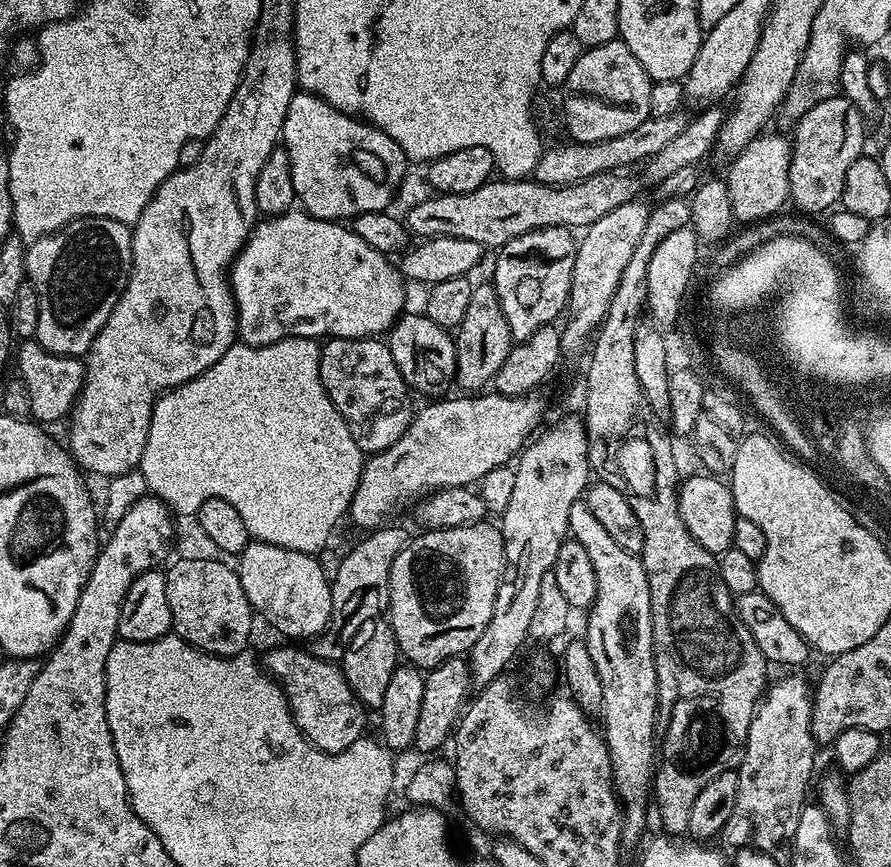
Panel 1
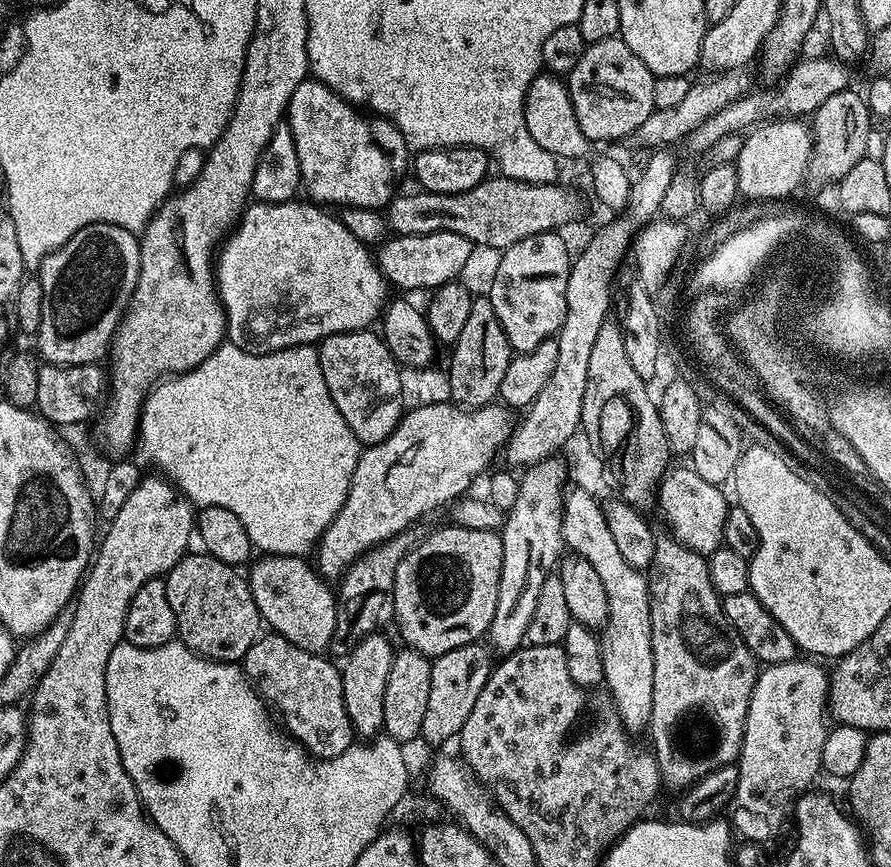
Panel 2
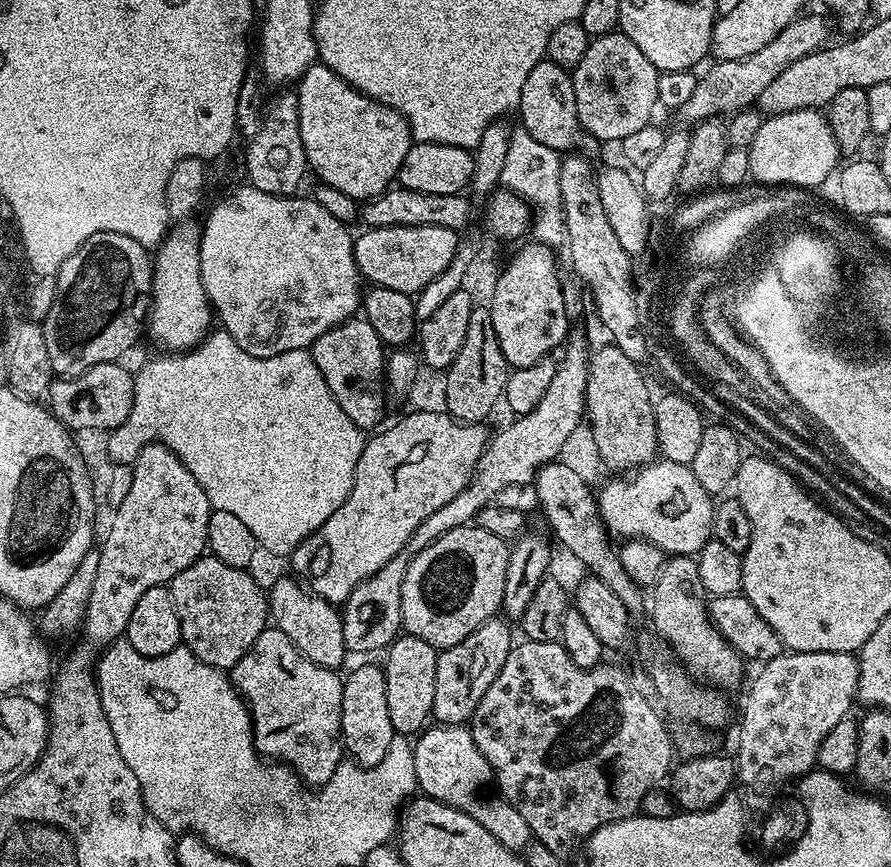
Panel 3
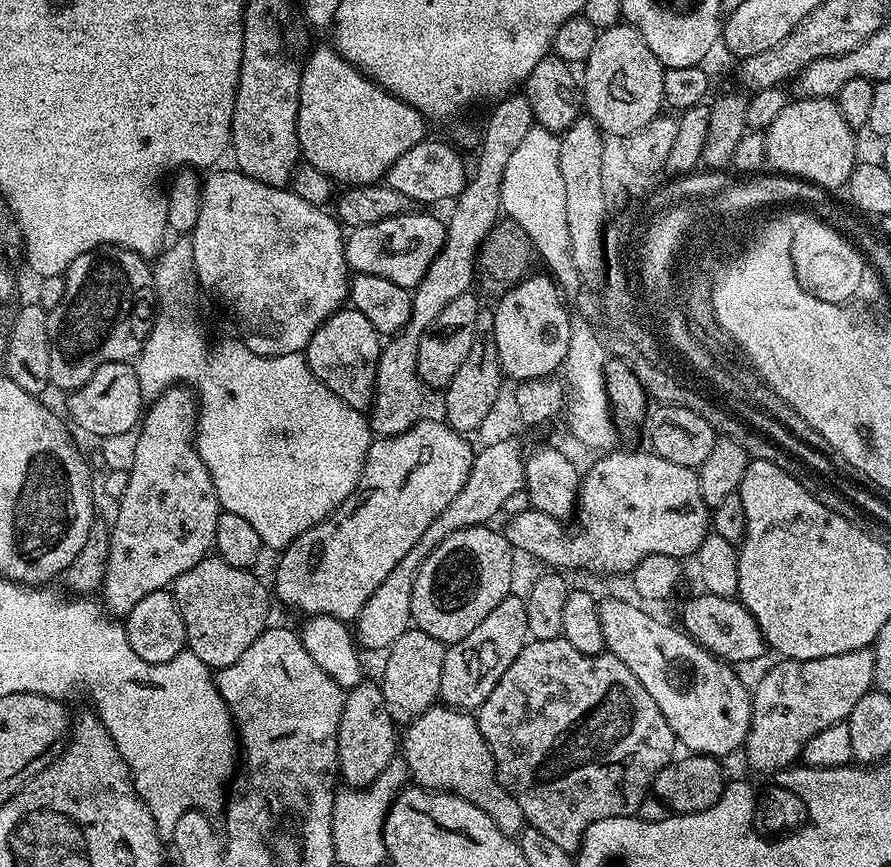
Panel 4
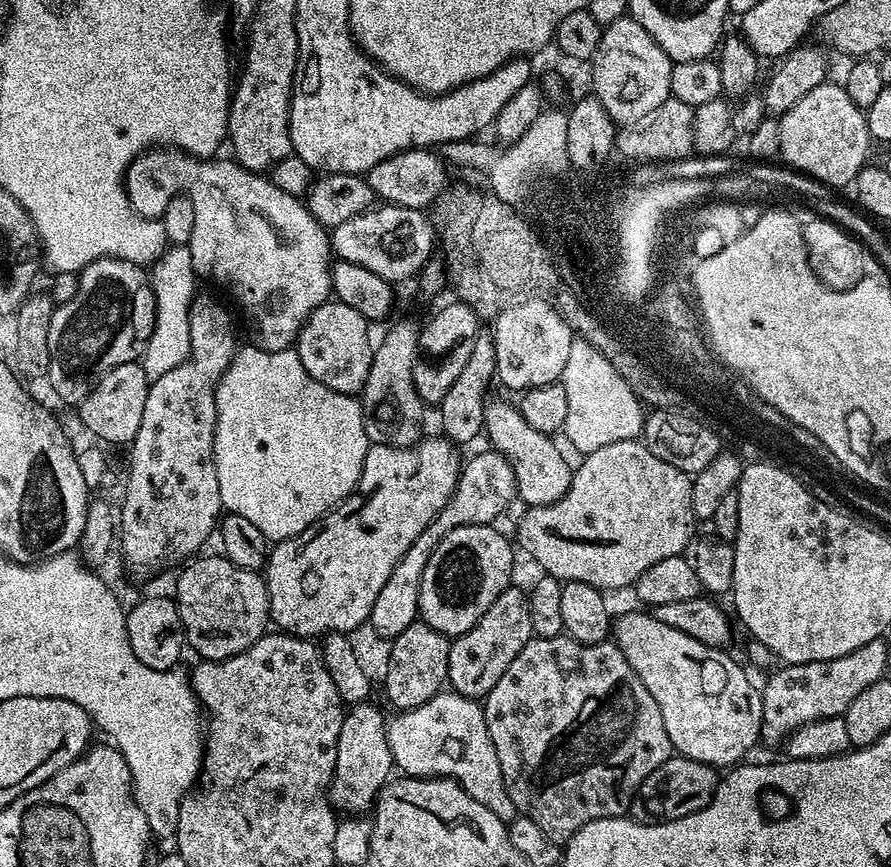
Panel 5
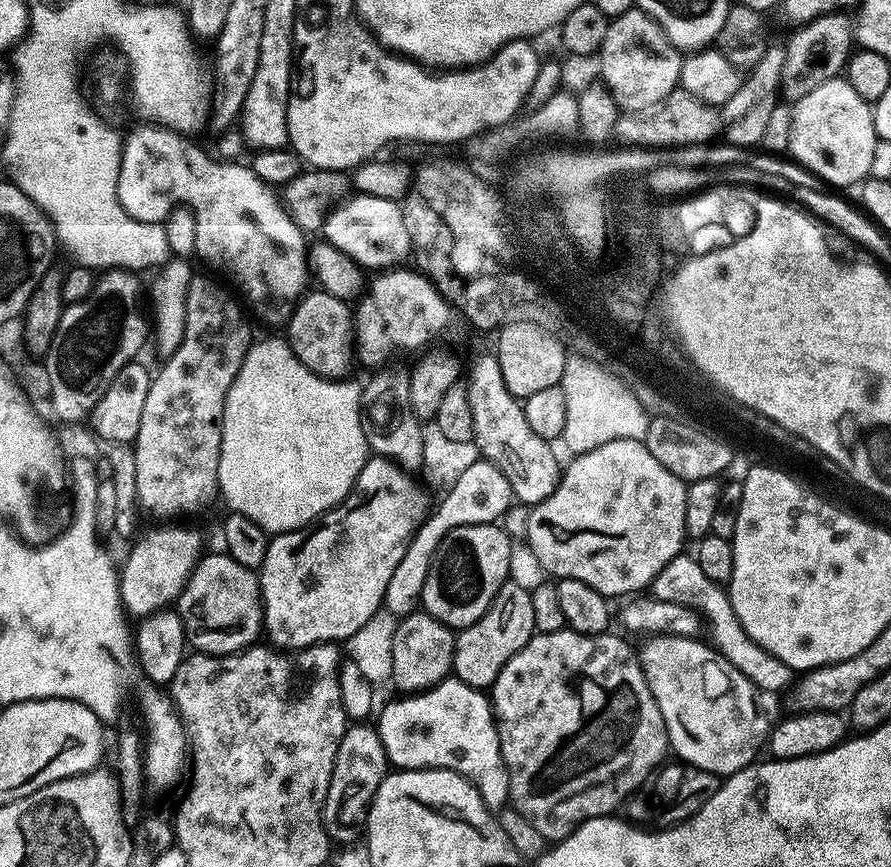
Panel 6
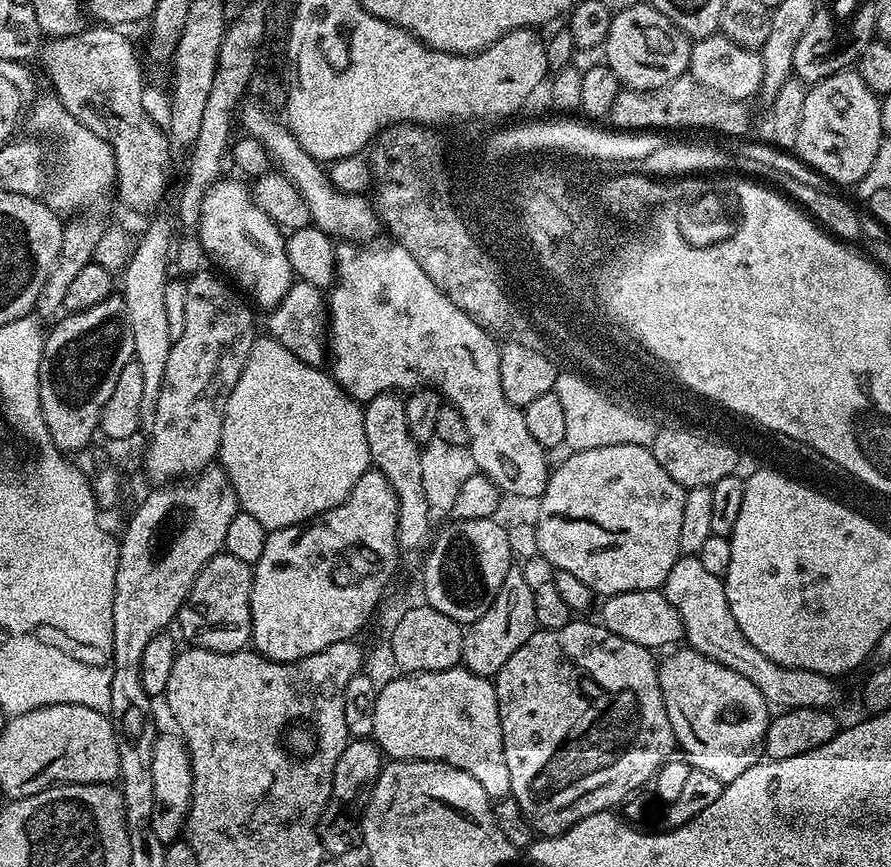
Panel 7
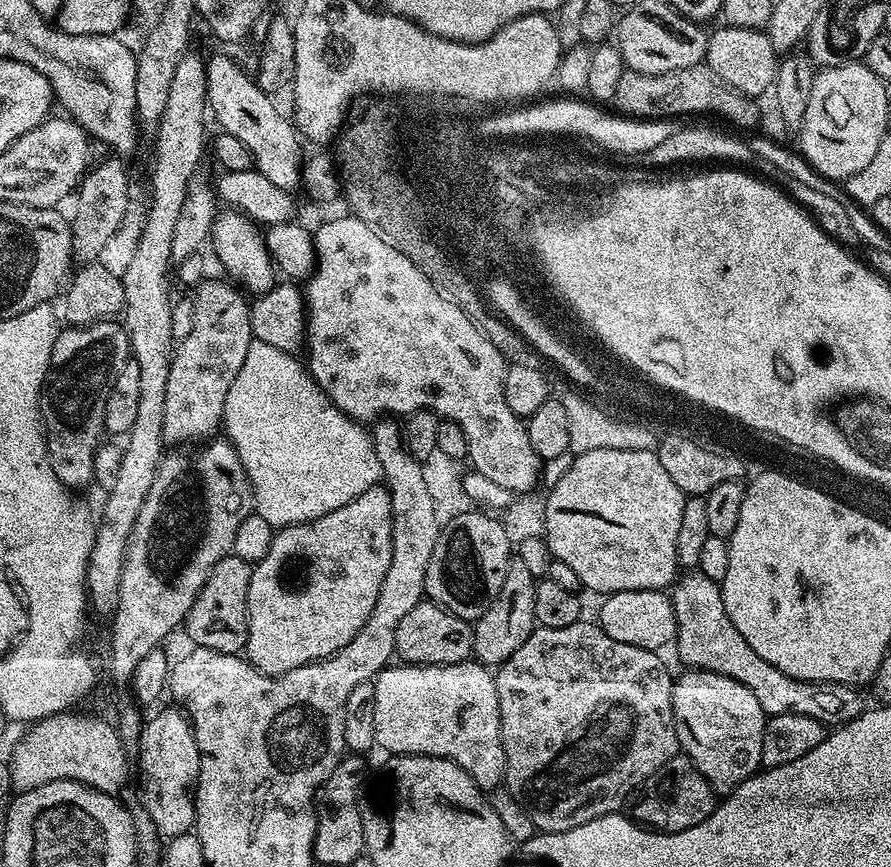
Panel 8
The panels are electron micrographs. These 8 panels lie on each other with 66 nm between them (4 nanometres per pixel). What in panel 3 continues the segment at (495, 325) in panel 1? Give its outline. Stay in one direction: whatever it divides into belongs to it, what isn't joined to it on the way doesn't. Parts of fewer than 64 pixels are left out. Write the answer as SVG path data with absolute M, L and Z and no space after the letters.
M473 307L472 313L470 314L470 323L466 330L466 339L462 342L462 350L458 352L458 358L454 358L454 362L446 369L446 375L448 381L446 382L446 406L448 415L454 417L456 420L461 420L463 424L479 424L487 421L487 416L491 414L496 408L496 403L501 403L504 395L504 387L508 381L508 374L510 371L510 365L506 362L506 358L502 354L502 346L498 346L498 334L494 334L494 318L492 317L491 307Z

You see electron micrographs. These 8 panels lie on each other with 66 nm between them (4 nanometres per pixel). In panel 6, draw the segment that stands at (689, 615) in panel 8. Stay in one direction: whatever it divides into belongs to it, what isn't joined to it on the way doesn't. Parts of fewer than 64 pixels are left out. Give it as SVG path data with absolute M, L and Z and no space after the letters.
M681 554L666 562L666 566L662 566L662 570L652 580L650 592L662 602L674 602L696 609L706 625L706 632L708 628L709 634L712 635L712 647L721 652L735 668L742 670L742 674L746 674L746 678L750 678L752 685L761 693L780 692L783 688L788 690L793 687L792 668L786 666L786 662L774 658L774 654L762 650L762 646L758 646L758 642L754 642L750 634L742 630L742 622L738 622L738 614L734 614L734 606L727 591L710 578L706 578L706 574L702 574L702 566L698 566L695 555Z

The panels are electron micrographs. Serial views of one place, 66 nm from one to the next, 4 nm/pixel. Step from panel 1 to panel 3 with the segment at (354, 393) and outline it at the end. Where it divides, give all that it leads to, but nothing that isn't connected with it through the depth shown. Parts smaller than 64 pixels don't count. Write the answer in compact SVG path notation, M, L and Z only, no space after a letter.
M363 318L343 320L317 338L310 351L322 378L326 378L326 386L330 386L330 394L346 410L346 418L361 430L375 429L384 416L386 348L374 326Z

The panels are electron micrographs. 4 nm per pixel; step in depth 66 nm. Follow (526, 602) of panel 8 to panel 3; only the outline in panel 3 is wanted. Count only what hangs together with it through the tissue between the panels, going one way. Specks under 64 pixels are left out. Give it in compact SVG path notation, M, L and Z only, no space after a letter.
M504 618L482 622L474 634L462 638L458 646L443 649L438 655L438 670L434 670L434 706L432 716L436 724L467 725L472 719L482 694L490 690L490 682L498 678L498 670L506 666L506 658L512 653L513 625Z

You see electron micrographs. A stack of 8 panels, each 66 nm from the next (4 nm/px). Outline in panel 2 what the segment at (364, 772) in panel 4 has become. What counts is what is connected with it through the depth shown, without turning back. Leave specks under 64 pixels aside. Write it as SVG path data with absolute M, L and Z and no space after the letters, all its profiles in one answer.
M384 634L363 636L350 649L342 664L342 698L346 702L346 714L352 723L352 731L360 738L376 738L384 732L382 702L386 702L386 678L390 678L394 647Z

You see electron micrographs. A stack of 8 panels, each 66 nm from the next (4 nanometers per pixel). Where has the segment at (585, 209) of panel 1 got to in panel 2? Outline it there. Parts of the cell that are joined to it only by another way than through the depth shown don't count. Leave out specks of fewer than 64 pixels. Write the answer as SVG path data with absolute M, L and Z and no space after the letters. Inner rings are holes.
M831 55L816 56L813 60L801 58L784 73L782 79L775 85L776 92L756 92L744 97L743 100L730 102L718 114L711 115L696 130L691 132L686 138L686 145L693 154L701 154L707 150L708 146L714 145L718 138L723 138L726 134L734 132L743 133L761 122L767 122L781 114L787 114L792 118L800 118L805 114L811 114L830 98L830 94L838 94L849 87L848 72L845 61L833 58ZM499 174L485 178L465 193L442 194L415 190L409 196L397 194L386 205L386 224L395 235L462 234L472 245L506 249L522 238L563 229L563 224L576 220L584 204L576 192L563 188L560 182L527 184Z

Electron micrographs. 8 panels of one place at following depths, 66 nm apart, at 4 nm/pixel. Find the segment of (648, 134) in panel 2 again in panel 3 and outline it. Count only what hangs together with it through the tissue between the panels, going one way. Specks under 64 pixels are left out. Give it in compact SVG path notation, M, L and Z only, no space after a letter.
M801 14L795 20L791 20L781 32L776 35L762 50L754 54L746 54L741 60L715 61L716 65L709 70L705 76L701 75L694 86L694 95L678 109L678 116L685 120L683 123L688 126L695 126L702 120L708 120L712 116L721 118L729 114L742 111L744 108L751 108L755 105L756 99L790 66L790 62L798 62L798 58L806 58L806 54L817 52L820 48L829 43L828 28L820 16L808 16Z

